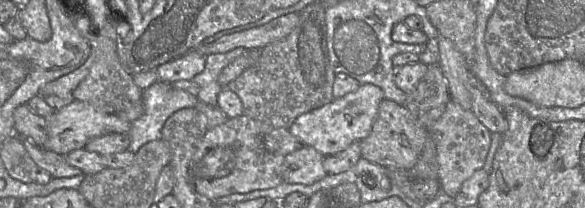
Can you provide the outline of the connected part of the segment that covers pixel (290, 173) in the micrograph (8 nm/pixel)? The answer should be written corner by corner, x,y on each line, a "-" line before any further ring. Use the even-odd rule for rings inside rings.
302,146
287,154
283,164
283,182
311,185
325,176
325,156
311,146

